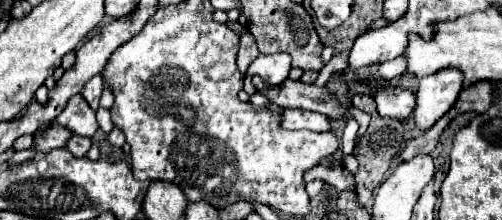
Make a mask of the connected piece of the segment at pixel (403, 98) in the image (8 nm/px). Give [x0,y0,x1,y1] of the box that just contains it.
[374,86,416,120]

